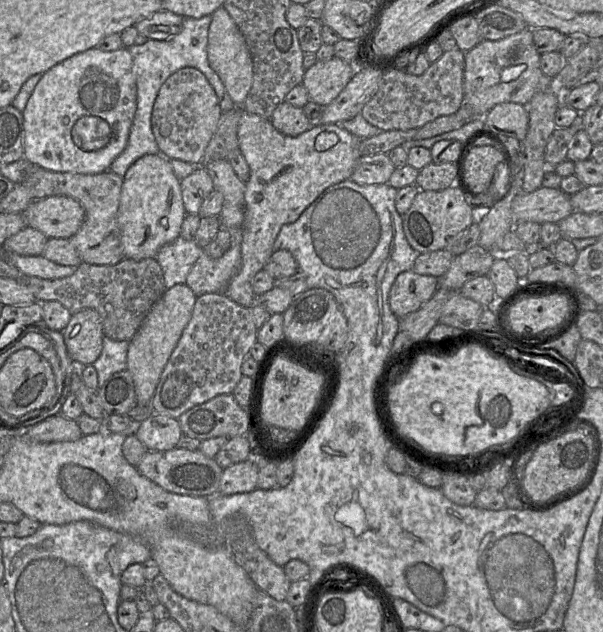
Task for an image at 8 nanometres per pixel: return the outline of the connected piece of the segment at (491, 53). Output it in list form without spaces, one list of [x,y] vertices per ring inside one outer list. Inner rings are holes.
[[[528,26],[500,40],[482,40],[465,52],[462,103],[475,111],[477,119],[497,104],[512,102],[527,106],[534,94],[554,92],[552,78],[541,71],[540,57],[533,42],[533,30]]]

